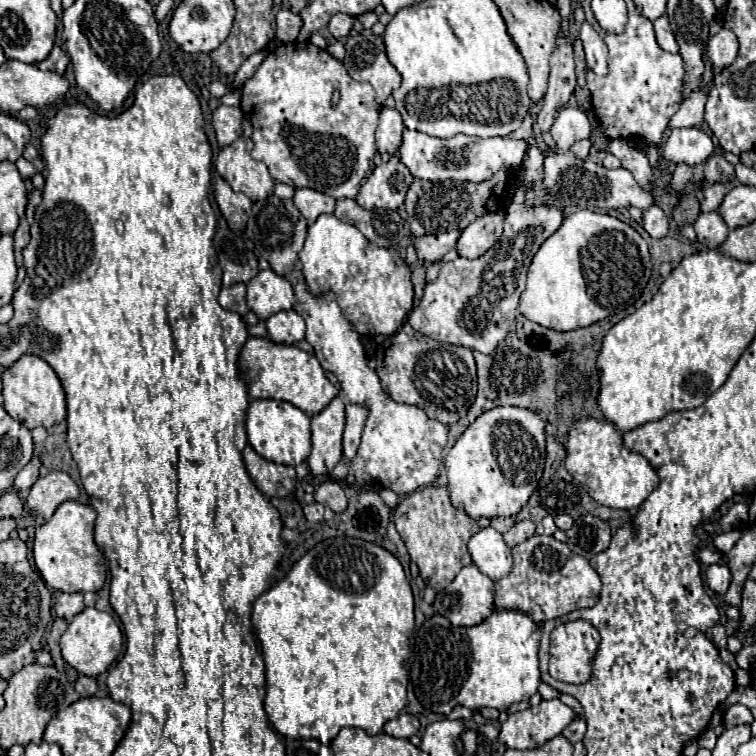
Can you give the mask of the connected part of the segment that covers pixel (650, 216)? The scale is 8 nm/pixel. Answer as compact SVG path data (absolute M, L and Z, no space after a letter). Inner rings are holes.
M652 205L652 209L644 211L642 227L650 233L650 237L666 237L666 233L668 233L668 219L666 219L664 211L658 205Z

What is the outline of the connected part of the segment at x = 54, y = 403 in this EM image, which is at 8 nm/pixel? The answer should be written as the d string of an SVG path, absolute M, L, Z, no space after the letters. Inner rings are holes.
M34 355L20 357L12 367L8 367L2 373L2 383L4 383L4 389L2 389L4 409L8 411L10 417L18 419L30 431L38 425L50 429L52 425L58 425L66 419L64 389L60 385L58 375L44 359L34 357Z

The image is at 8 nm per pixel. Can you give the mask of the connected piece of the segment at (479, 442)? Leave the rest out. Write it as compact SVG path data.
M496 407L488 413L482 413L456 441L446 457L446 473L448 473L448 493L452 505L472 519L494 519L498 515L514 517L530 499L532 491L536 489L546 457L546 443L544 443L544 421L538 413L520 407Z

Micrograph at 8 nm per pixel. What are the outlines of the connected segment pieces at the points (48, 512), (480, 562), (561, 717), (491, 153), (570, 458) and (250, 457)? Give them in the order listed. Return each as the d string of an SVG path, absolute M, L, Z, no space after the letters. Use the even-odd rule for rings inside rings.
M50 471L46 477L40 477L32 485L26 505L34 517L42 517L48 521L60 503L68 499L78 499L78 495L78 485L72 481L68 473Z
M488 527L476 533L470 539L468 549L472 553L474 565L492 581L498 581L512 571L510 547L504 543L502 533L498 533L496 529Z
M560 699L542 701L538 707L508 715L498 741L510 749L536 749L558 737L574 717L576 713Z
M404 129L404 143L400 147L400 161L410 169L410 173L416 179L422 181L472 181L480 183L490 179L500 169L518 169L524 161L528 143L522 139L510 139L510 137L470 137L470 135L456 135L450 139L438 139L430 137L420 131L408 131Z
M592 417L580 419L568 427L566 471L588 491L594 501L614 509L636 509L652 493L652 489L656 489L658 481L654 469L648 461L644 461L644 457L624 449L622 435L612 423Z
M250 445L244 447L242 457L252 481L266 497L288 497L294 493L294 485L296 485L294 467L266 461Z

